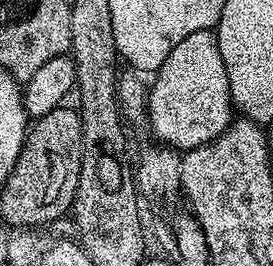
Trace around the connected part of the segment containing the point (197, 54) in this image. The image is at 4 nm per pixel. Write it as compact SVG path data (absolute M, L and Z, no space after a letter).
M212 31L190 33L186 41L174 45L170 57L166 57L153 79L156 80L150 83L146 115L149 120L152 118L152 131L161 144L180 153L191 151L217 139L232 122L234 108L226 65Z

